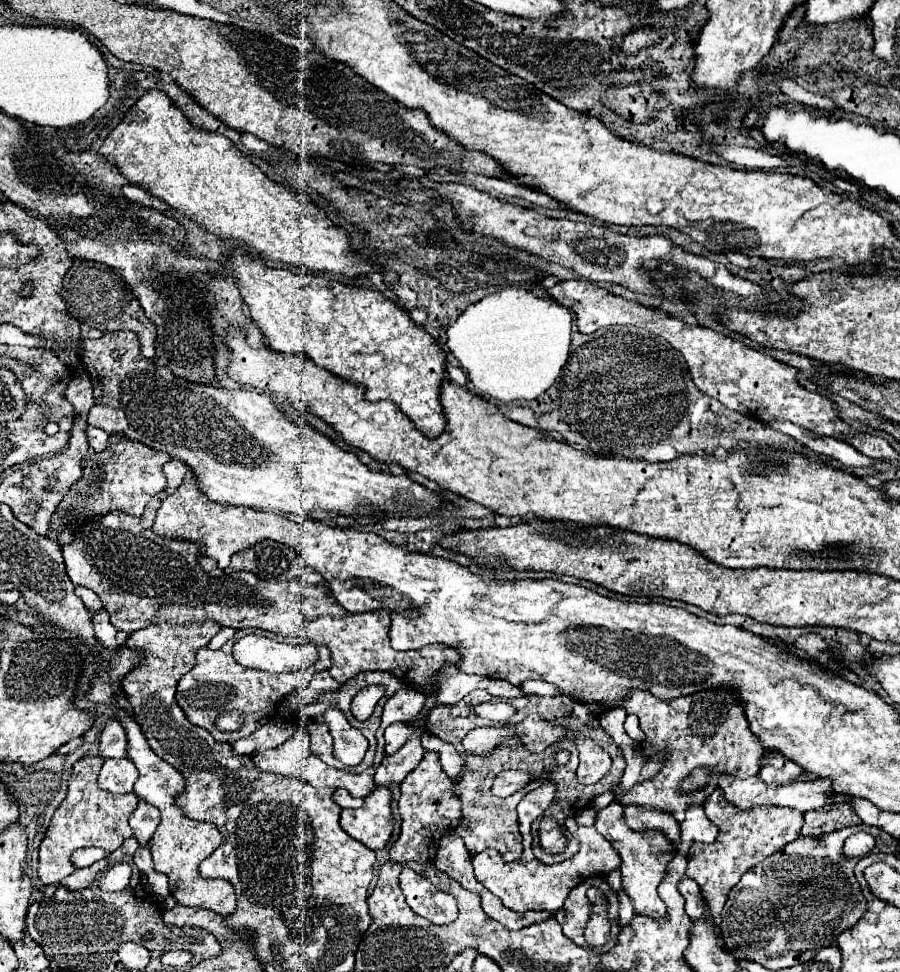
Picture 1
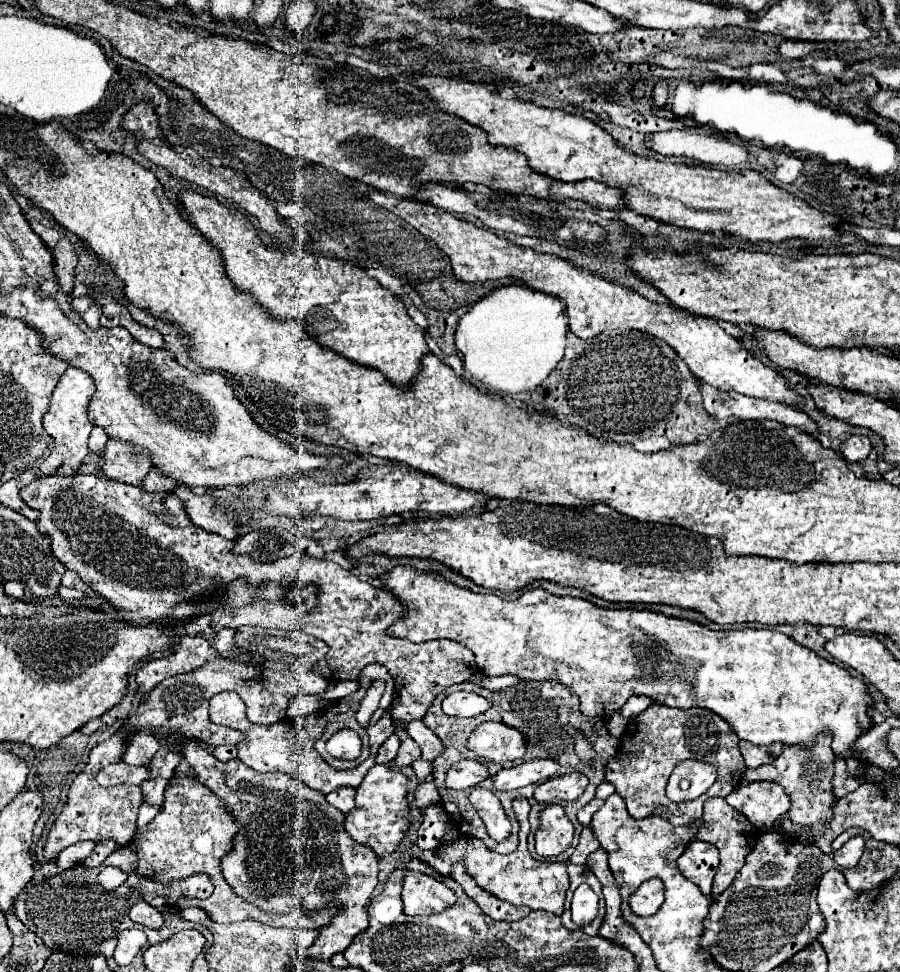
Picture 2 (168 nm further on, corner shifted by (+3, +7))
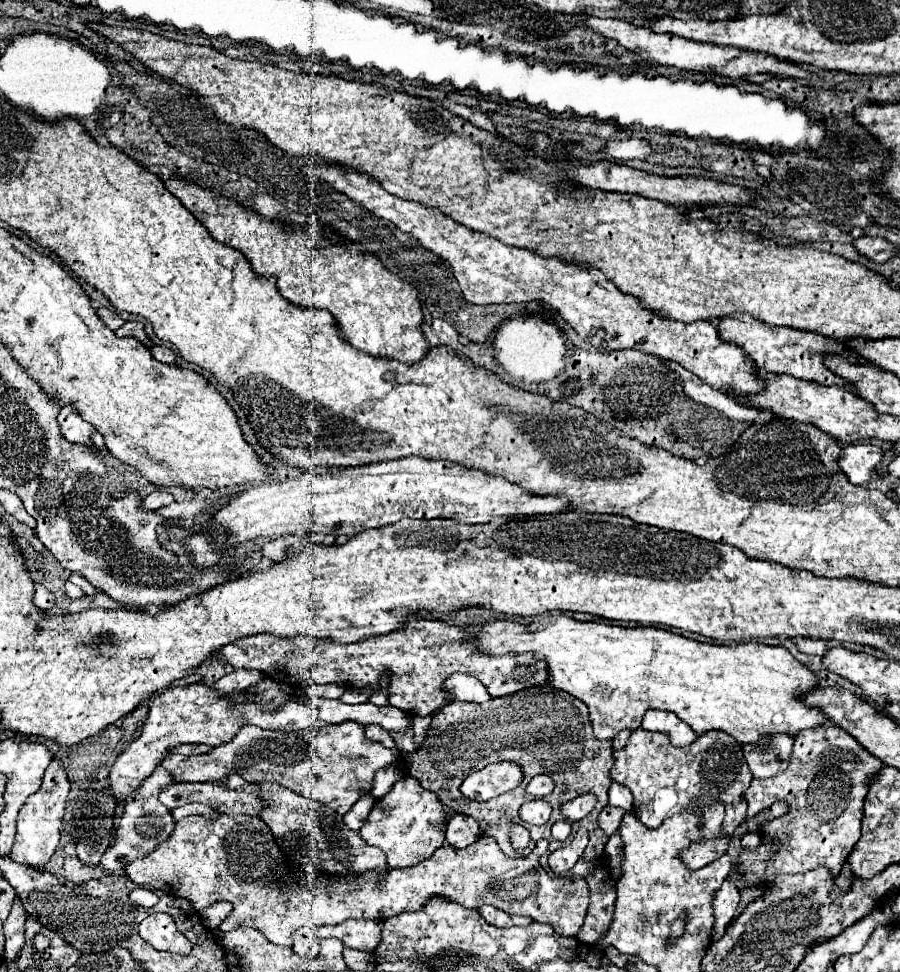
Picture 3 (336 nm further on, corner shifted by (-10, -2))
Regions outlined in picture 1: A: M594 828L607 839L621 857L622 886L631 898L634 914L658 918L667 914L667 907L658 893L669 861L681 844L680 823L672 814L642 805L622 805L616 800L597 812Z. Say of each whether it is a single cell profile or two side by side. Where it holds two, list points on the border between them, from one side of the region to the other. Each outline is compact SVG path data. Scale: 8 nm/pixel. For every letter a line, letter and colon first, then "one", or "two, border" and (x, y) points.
A: two, border (624, 805), (623, 820), (632, 829), (658, 829), (677, 849)

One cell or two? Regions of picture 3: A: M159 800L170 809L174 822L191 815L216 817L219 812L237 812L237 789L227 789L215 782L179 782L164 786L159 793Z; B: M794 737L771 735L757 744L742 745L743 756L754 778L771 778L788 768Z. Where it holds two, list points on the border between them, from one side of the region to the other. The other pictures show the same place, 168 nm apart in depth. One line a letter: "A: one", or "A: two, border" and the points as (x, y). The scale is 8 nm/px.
A: two, border (170, 809), (189, 802), (202, 802), (218, 812)
B: one

